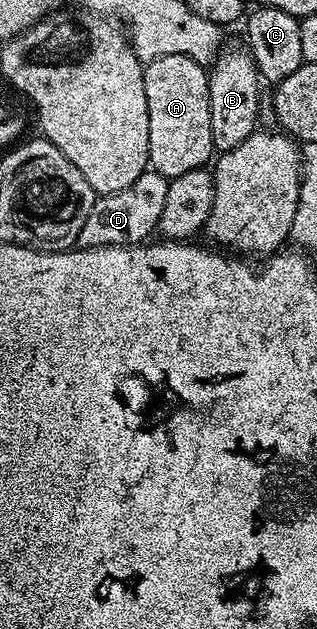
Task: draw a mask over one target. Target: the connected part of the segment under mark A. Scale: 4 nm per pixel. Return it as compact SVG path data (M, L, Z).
M181 54L158 56L145 65L146 112L150 120L148 165L170 180L182 176L182 172L207 167L213 157L208 76L205 67Z

